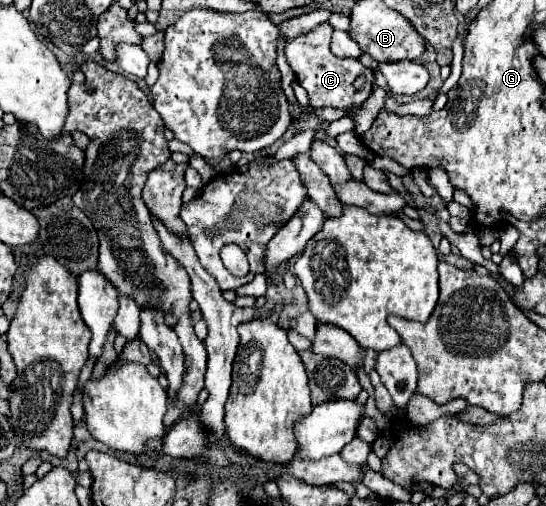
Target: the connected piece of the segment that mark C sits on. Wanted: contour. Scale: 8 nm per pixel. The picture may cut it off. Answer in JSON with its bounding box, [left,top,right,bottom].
[285,23,373,109]

